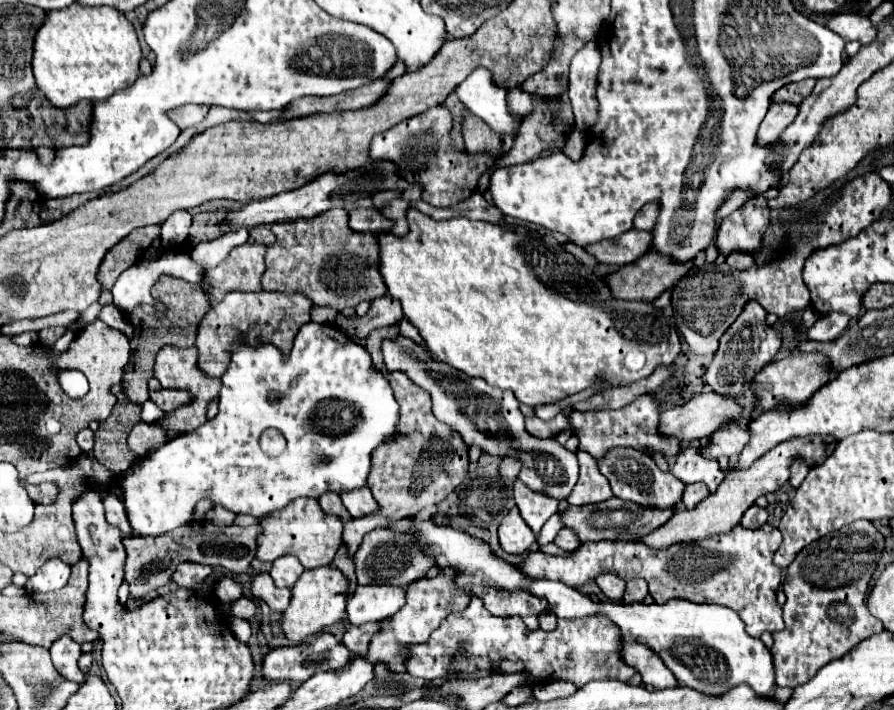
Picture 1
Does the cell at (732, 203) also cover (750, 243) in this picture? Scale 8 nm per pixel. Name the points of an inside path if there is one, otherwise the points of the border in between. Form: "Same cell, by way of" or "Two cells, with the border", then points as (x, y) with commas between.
Two cells, with the border (716, 227), (719, 227), (721, 225), (721, 222), (728, 215), (731, 215), (734, 211), (737, 211), (738, 209), (744, 208)

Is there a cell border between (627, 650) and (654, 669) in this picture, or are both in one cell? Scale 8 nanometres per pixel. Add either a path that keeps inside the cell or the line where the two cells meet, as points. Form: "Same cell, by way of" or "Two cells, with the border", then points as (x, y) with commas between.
Same cell, by way of (641, 662)

